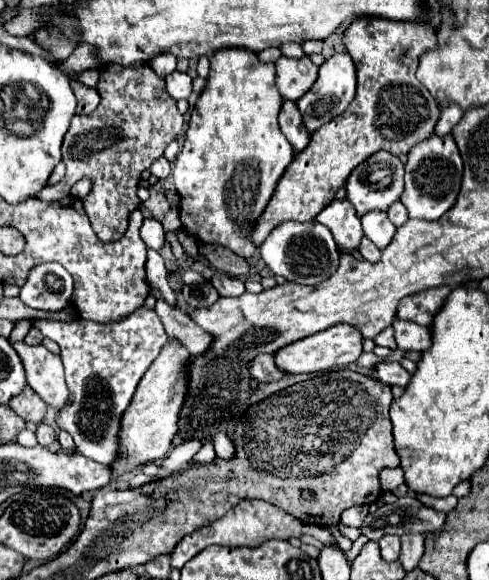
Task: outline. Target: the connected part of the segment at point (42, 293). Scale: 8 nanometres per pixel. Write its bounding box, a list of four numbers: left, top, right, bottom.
[18,261,72,311]

